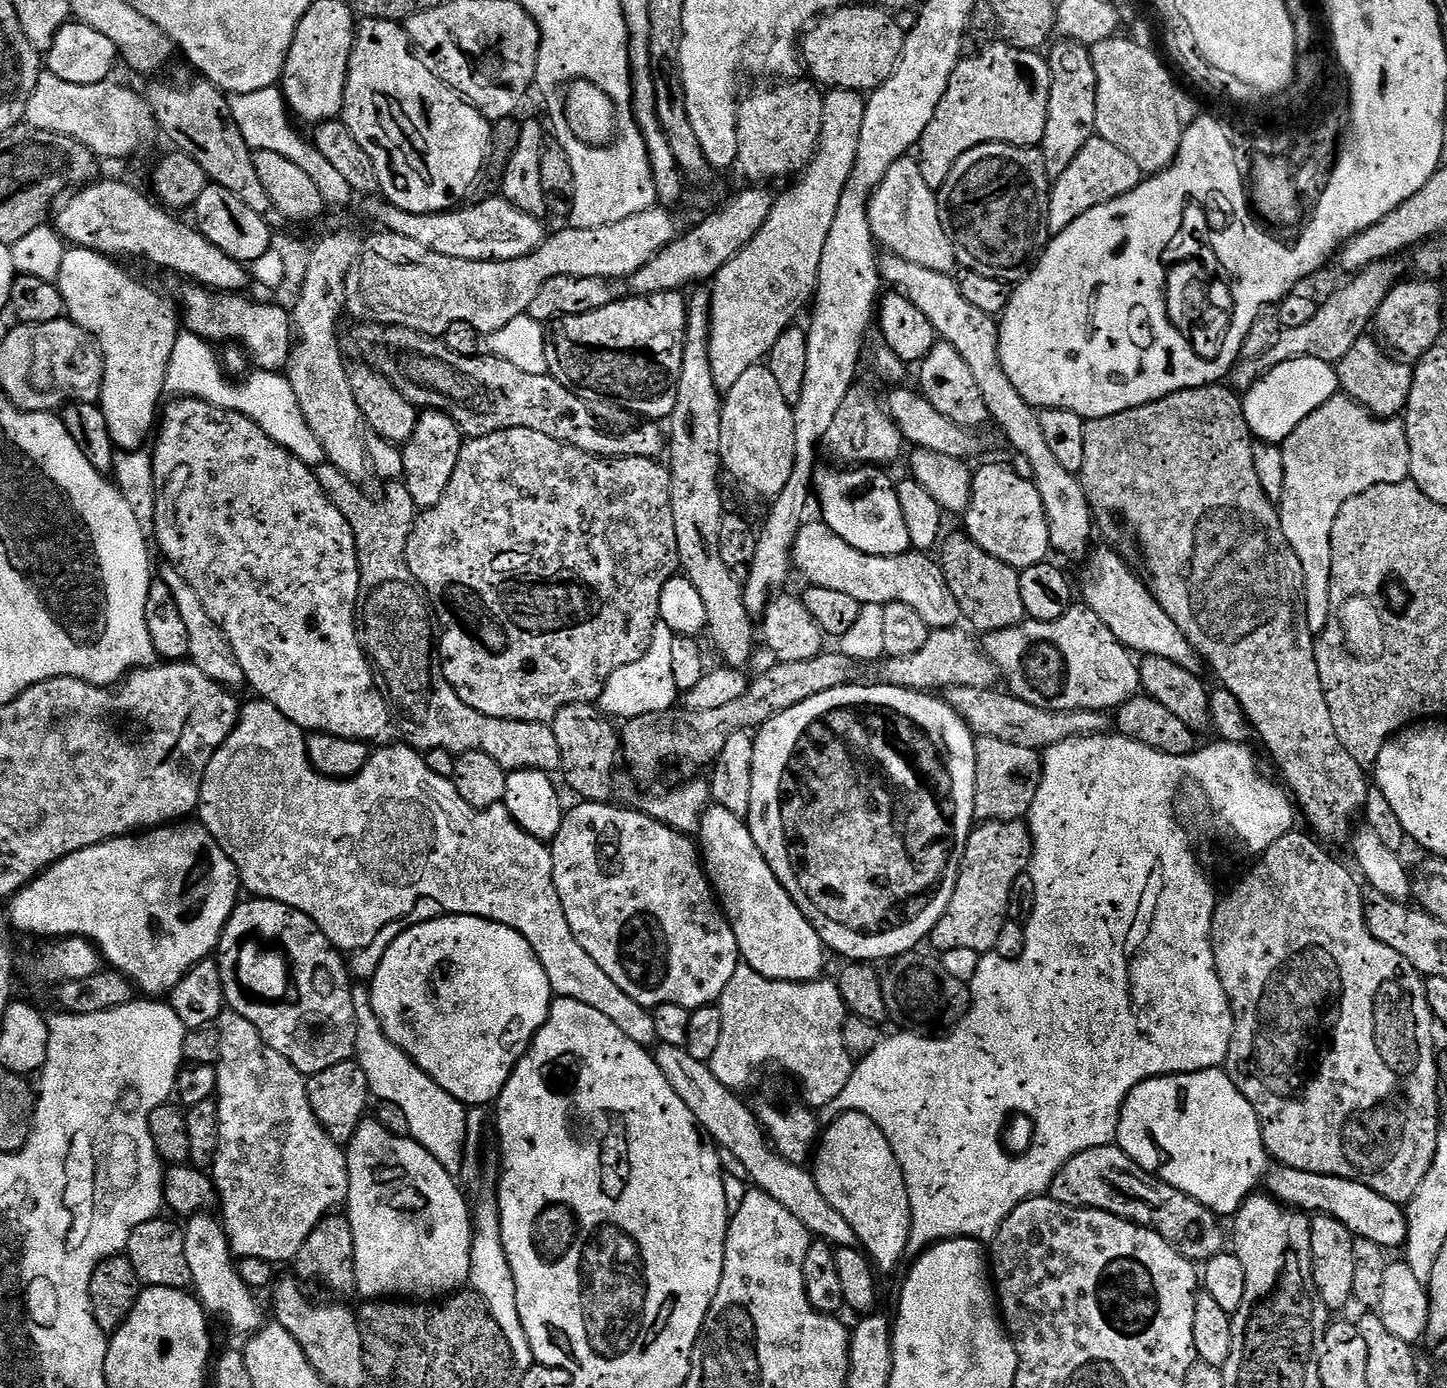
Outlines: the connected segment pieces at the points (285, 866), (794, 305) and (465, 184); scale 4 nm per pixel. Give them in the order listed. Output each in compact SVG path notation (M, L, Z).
M252 698L249 704L245 703L241 707L236 725L226 738L226 742L222 742L222 746L216 751L214 758L210 758L210 766L206 766L206 774L202 778L198 809L199 823L215 838L218 846L222 846L230 862L234 862L236 875L241 885L246 890L250 890L253 897L282 902L306 914L316 923L318 930L322 930L322 934L331 942L333 948L344 954L355 954L360 949L370 946L370 942L374 942L374 938L386 926L410 914L410 910L420 898L434 898L440 903L445 913L453 916L477 916L483 920L493 920L502 926L510 926L515 932L522 934L526 942L530 942L538 962L542 962L542 970L546 970L550 978L550 986L557 997L574 998L574 1002L586 1002L586 1006L594 1006L594 1010L606 1014L606 1018L610 1018L610 1022L614 1022L614 1026L618 1026L618 1030L622 1030L626 1038L634 1038L634 1042L645 1046L657 1043L651 1011L643 1008L638 1002L634 1002L630 994L618 990L618 986L614 986L614 981L604 973L602 966L598 966L598 962L594 962L594 958L590 958L590 954L586 954L586 950L578 946L578 938L574 938L570 930L570 922L566 922L566 914L562 910L562 902L554 886L554 862L551 847L543 840L528 836L526 830L522 830L522 826L514 822L514 818L503 803L489 808L470 806L470 802L466 802L466 798L458 794L456 785L451 780L442 778L442 774L434 774L434 770L426 766L423 755L404 742L399 742L400 744L392 742L387 746L377 747L369 755L366 766L362 766L357 776L349 776L347 780L332 780L329 776L321 776L312 768L312 763L308 761L305 735L303 728L290 722L290 718L286 718L277 708L270 706L270 702Z
M845 88L824 92L822 134L816 157L789 192L773 199L770 218L766 218L762 230L712 277L710 370L714 370L714 386L718 386L722 394L726 394L746 370L767 358L774 342L797 323L796 315L813 303L826 237L830 235L830 226L834 226L842 190L846 190L846 182L858 158L858 138L862 138L866 108L865 97L859 92Z
M359 21L342 119L358 146L370 154L383 199L410 214L425 216L455 209L472 183L480 180L492 124L417 55L403 23Z

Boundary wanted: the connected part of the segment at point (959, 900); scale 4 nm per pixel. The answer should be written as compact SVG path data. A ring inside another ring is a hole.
M1023 819L1019 820L986 820L977 823L962 854L958 882L954 886L954 894L950 898L950 906L946 906L946 914L934 926L930 937L930 944L937 948L937 953L946 950L974 950L981 954L988 954L995 949L998 933L1009 920L1010 889L1014 886L1014 878L1025 875L1032 862L1032 834Z

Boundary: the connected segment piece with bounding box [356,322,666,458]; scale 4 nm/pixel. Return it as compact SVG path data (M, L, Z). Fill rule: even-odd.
M367 322L361 323L360 328L356 332L356 348L360 351L359 359L371 366L374 370L382 373L389 382L394 386L394 390L398 390L398 394L402 394L402 398L406 398L411 404L416 405L420 410L431 410L433 412L445 412L445 414L459 426L465 437L485 436L486 434L494 434L500 432L504 428L525 428L526 430L538 430L538 434L546 434L555 440L561 440L567 444L572 444L578 450L589 452L595 456L605 458L615 458L618 456L650 456L653 458L659 457L660 451L665 451L666 436L660 433L661 425L656 422L640 422L637 428L615 428L612 424L607 424L604 420L599 420L594 413L588 409L587 399L581 398L573 389L562 386L550 374L539 376L538 374L526 374L526 370L518 370L518 366L513 366L512 363L506 362L502 358L491 354L481 354L479 356L463 356L462 354L454 354L454 350L450 350L444 345L443 339L434 336L424 336L420 332L415 332L409 328L402 326L394 326L393 324L370 324Z

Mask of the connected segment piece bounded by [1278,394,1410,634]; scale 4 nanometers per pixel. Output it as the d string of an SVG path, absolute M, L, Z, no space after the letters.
M1337 394L1330 398L1330 402L1318 406L1318 410L1314 410L1314 414L1303 420L1298 425L1298 430L1294 430L1294 434L1284 440L1282 459L1286 466L1286 486L1282 489L1282 498L1278 502L1282 534L1286 534L1290 546L1298 554L1298 562L1302 562L1306 622L1310 630L1318 634L1330 618L1330 534L1334 530L1334 518L1338 518L1338 510L1343 504L1370 490L1370 486L1409 479L1410 442L1403 419L1373 416L1350 397Z

